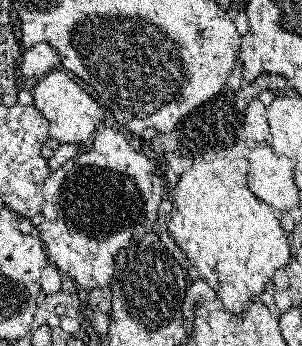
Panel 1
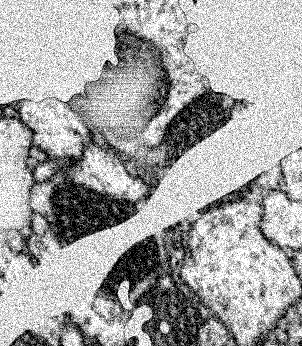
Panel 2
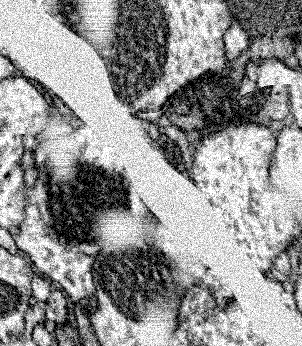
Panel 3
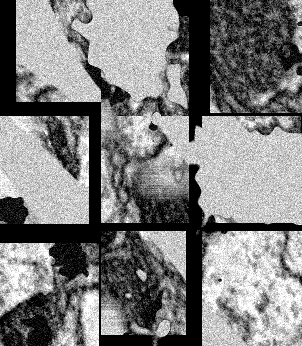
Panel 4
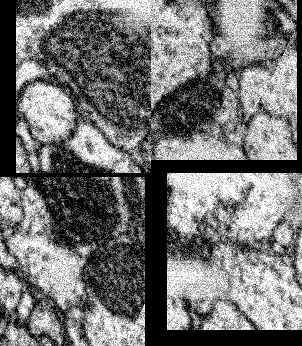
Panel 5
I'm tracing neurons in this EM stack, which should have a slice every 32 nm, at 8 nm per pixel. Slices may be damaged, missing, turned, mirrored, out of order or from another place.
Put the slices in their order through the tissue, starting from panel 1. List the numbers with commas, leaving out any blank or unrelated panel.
1, 2, 3, 4, 5

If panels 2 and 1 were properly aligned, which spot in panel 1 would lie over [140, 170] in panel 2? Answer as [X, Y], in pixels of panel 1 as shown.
[144, 149]

